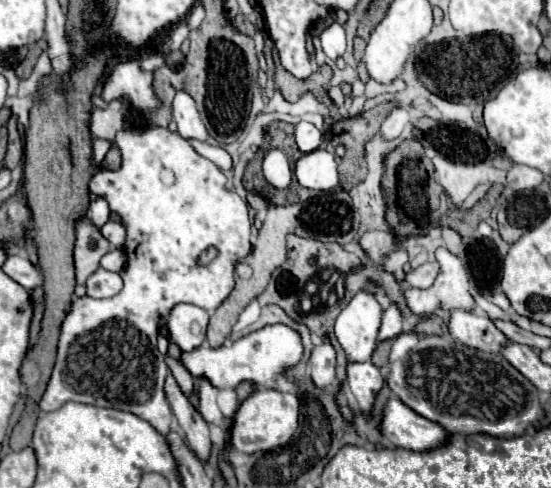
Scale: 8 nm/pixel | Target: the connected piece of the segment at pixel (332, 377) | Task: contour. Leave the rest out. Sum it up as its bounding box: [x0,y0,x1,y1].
[310,340,336,388]

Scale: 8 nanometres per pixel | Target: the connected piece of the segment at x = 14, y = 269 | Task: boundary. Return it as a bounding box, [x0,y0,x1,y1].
[2,256,42,292]

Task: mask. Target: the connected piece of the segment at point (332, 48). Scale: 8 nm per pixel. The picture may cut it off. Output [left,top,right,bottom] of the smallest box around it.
[320,22,346,60]

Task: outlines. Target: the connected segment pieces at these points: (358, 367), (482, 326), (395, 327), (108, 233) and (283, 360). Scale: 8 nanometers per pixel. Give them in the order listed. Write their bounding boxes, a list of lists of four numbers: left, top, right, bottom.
[[348,362,384,416],[448,310,510,354],[378,304,402,342],[102,222,124,248],[182,324,304,388]]

